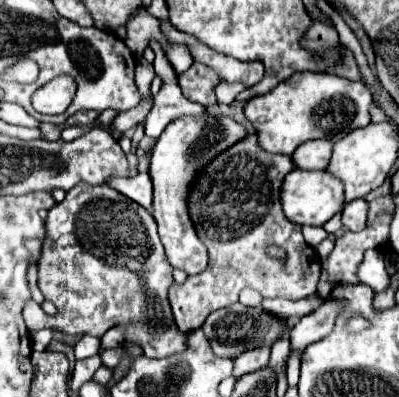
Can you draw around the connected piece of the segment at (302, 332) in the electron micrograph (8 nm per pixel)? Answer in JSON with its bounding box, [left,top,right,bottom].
[291,302,341,354]

